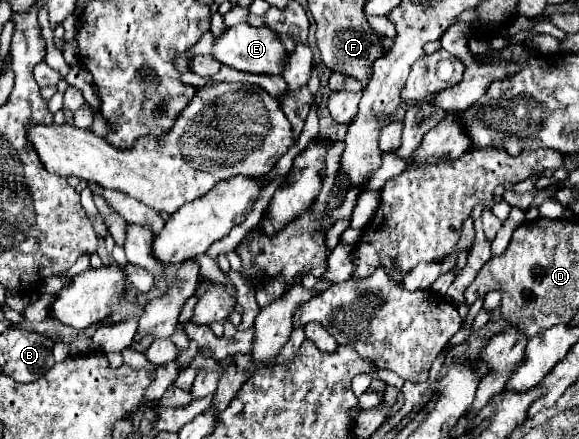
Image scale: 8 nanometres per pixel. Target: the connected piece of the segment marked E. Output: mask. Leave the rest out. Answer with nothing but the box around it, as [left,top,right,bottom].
[210,23,286,75]

